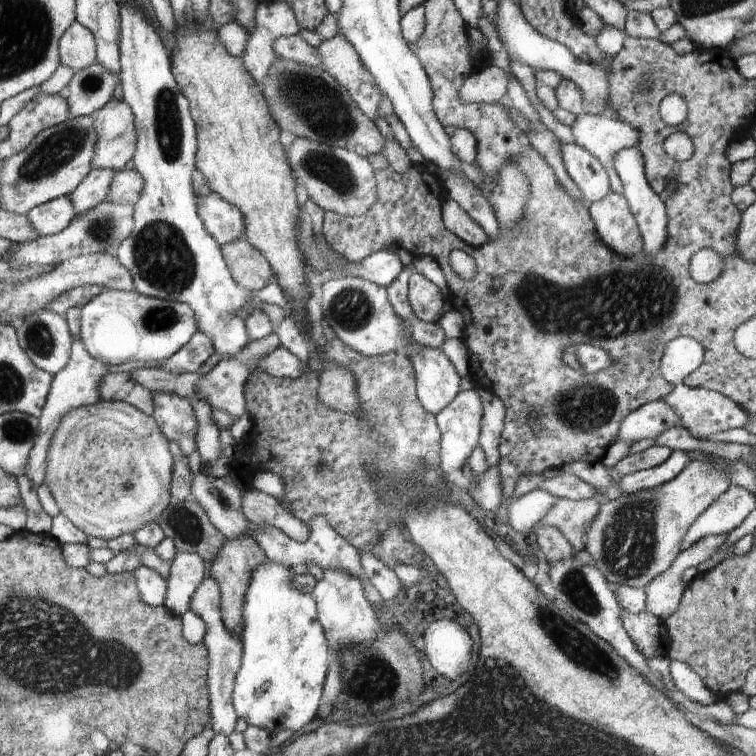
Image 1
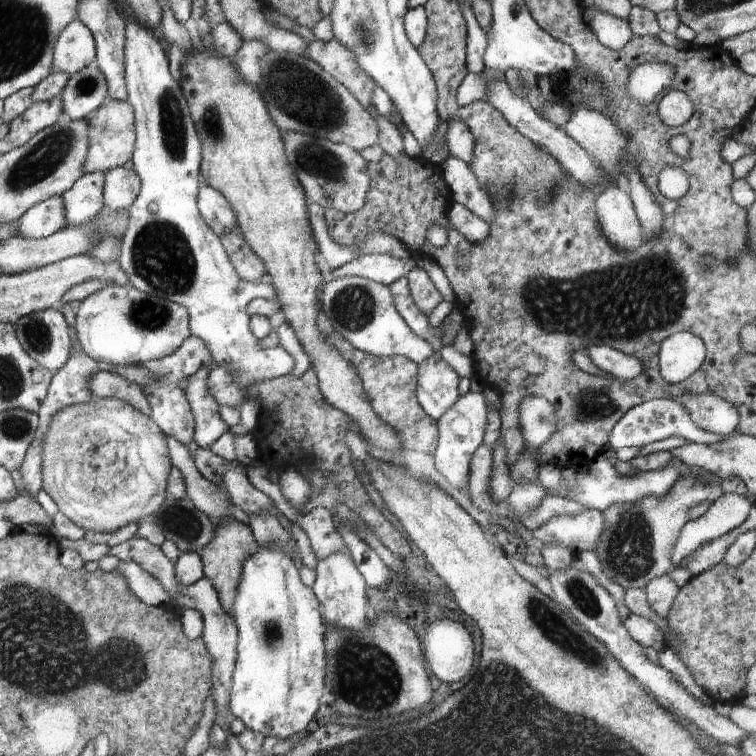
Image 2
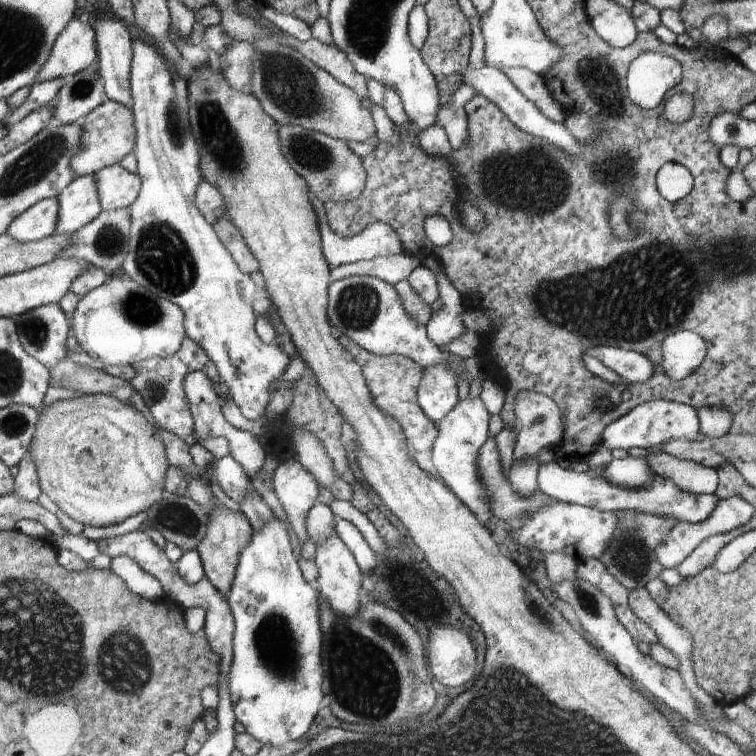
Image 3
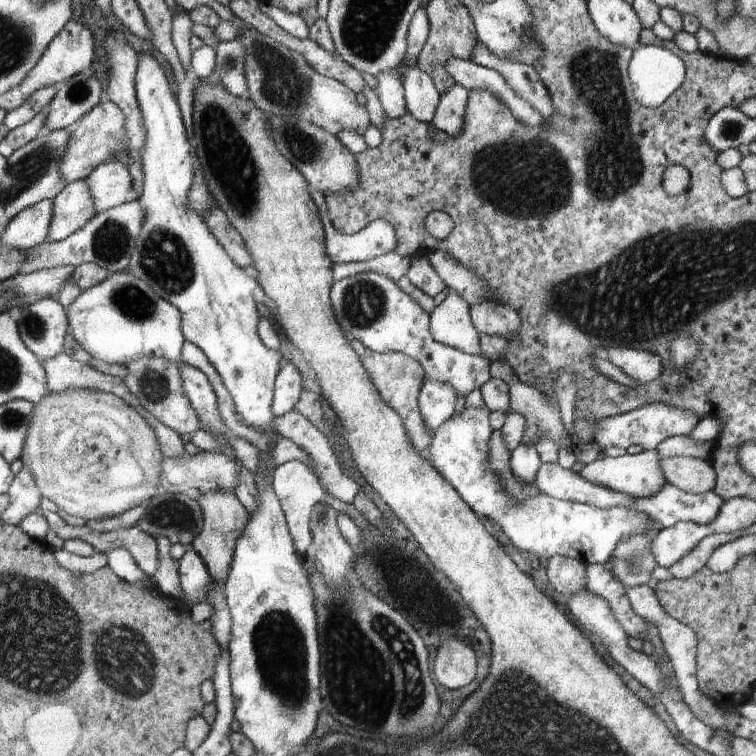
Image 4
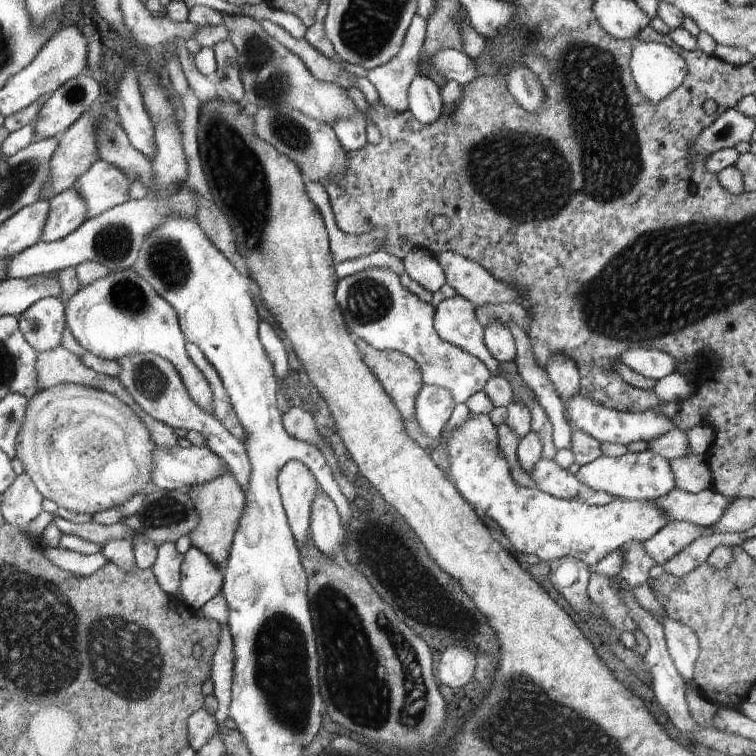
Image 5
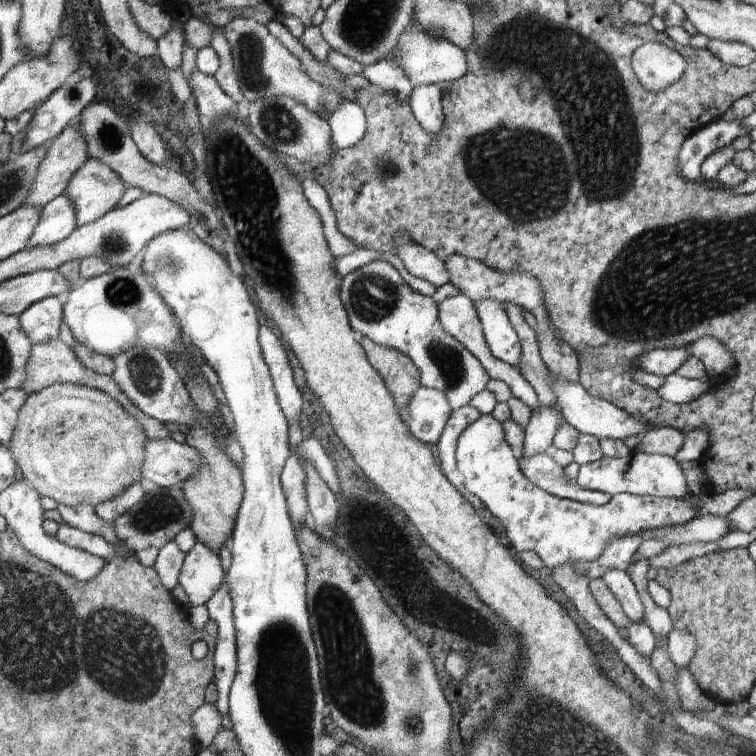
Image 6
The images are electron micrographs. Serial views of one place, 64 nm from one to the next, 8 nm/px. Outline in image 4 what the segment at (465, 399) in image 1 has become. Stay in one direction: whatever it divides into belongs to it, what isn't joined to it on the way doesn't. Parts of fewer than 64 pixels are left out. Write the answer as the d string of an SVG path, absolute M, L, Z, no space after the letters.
M464 406L463 410L452 414L446 422L435 431L430 447L430 460L433 467L440 472L440 476L458 492L460 498L477 514L487 517L496 525L500 525L510 542L524 552L529 552L533 557L552 558L564 555L578 562L586 564L603 564L614 554L614 548L620 540L626 540L634 534L644 534L650 524L655 520L648 514L636 512L632 508L596 508L587 504L563 501L552 498L547 494L538 494L526 500L514 500L511 494L502 486L498 474L488 466L488 440L492 436L492 427L489 421L489 412L482 408Z

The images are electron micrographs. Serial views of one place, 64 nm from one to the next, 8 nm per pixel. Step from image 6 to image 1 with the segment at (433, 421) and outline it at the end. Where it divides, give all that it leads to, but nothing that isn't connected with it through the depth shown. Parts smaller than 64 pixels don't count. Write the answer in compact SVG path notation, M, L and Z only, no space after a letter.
M422 344L418 346L420 352L408 356L415 372L418 400L436 416L460 392L461 376L442 350Z

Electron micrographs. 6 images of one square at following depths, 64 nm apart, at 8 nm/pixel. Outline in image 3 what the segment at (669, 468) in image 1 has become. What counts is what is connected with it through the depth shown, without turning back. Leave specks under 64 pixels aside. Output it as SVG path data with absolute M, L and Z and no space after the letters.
M604 445L598 446L591 454L588 462L589 469L583 473L575 470L562 468L557 462L540 463L538 468L538 488L541 492L554 498L554 500L564 501L565 503L584 505L588 508L595 508L602 512L612 512L614 510L632 510L632 512L646 512L654 514L658 518L676 518L676 520L686 521L689 523L704 522L710 518L710 514L716 504L718 496L714 494L695 495L684 494L678 490L678 487L672 480L662 478L660 474L655 474L656 478L650 482L650 486L642 490L630 490L622 488L616 484L610 484L608 480L602 478L602 468L610 464L613 459L610 455L611 450Z

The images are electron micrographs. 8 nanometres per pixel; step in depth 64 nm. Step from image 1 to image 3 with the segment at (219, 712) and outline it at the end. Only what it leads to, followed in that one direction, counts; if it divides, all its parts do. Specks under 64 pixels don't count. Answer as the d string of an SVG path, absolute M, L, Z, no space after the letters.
M143 530L128 533L126 536L118 536L118 538L100 540L100 542L96 542L96 544L98 544L98 548L100 548L100 553L104 553L112 559L118 557L132 558L144 572L148 572L148 574L152 575L160 582L162 590L164 590L168 598L176 602L178 606L188 609L202 608L202 610L206 610L206 618L203 625L204 634L206 634L206 640L208 640L210 648L212 648L212 650L218 654L218 658L220 658L220 662L218 662L219 678L224 678L226 684L229 684L235 624L228 603L224 600L224 596L212 586L212 583L206 577L200 580L198 584L192 586L184 583L175 565L168 560L164 551L156 545Z

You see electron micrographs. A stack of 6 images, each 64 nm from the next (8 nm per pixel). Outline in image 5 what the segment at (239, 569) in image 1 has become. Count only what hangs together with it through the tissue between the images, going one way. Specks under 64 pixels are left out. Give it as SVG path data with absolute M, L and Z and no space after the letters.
M226 470L222 476L218 476L216 480L210 480L202 486L194 486L186 491L190 500L196 506L196 512L200 516L200 522L196 526L196 530L192 531L190 540L192 547L196 547L206 558L210 559L210 564L216 570L222 571L222 564L228 560L230 549L234 540L242 512L244 512L245 496L236 482L236 478L232 476L231 470Z

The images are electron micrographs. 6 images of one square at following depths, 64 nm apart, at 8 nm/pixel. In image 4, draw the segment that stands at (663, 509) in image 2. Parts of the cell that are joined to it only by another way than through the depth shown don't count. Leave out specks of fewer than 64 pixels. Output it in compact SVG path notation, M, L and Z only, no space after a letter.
M655 521L648 526L644 534L634 534L626 540L620 540L610 556L614 582L624 586L637 587L647 585L652 579L652 571L657 562L652 556L650 546L662 527Z

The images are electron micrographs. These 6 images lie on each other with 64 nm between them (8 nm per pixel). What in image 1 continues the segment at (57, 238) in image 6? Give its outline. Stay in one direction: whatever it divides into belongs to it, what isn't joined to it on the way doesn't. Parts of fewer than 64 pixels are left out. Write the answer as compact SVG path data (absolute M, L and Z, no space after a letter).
M94 168L90 174L80 182L80 186L74 189L74 192L68 196L76 216L96 208L100 202L104 202L110 192L110 184L114 178L116 170L108 168Z

